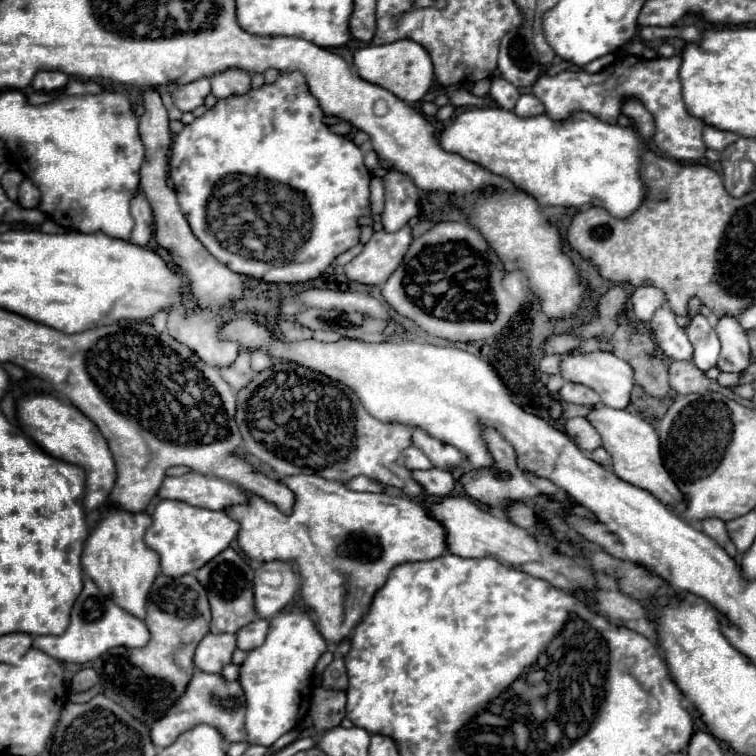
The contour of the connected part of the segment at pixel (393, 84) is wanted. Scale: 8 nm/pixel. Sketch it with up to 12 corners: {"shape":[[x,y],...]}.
{"shape":[[413,40],[363,46],[363,80],[409,104],[433,84],[431,58]]}

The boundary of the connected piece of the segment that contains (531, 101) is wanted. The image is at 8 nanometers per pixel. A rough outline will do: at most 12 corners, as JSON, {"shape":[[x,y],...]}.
{"shape":[[533,94],[517,100],[515,114],[521,118],[545,114]]}

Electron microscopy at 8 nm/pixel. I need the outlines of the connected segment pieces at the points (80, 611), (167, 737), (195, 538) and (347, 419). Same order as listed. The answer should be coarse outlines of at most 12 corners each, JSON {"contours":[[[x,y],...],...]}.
{"contours":[[[85,578],[61,636],[35,636],[61,662],[149,642],[145,622]],[[197,672],[185,696],[153,724],[171,746],[209,724],[227,742],[245,732],[245,692],[221,674]],[[161,500],[145,544],[165,576],[199,570],[239,524],[179,500]],[[275,362],[237,392],[245,450],[277,476],[423,494],[349,386]]]}

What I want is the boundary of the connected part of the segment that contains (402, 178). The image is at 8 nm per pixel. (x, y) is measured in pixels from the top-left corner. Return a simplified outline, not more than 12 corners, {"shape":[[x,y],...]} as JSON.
{"shape":[[393,170],[383,178],[383,228],[395,232],[417,216],[419,190]]}

